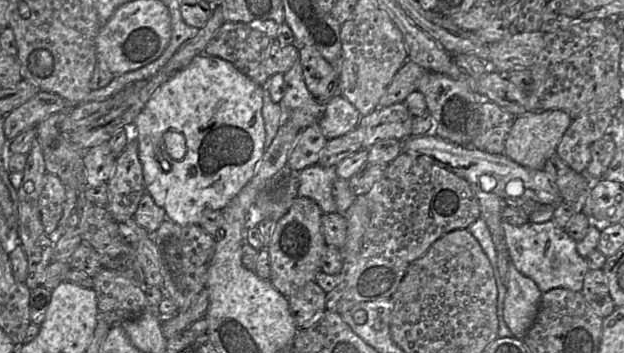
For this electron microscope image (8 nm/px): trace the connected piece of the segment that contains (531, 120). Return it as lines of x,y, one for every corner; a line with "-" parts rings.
562,110
526,112
516,118
506,139
504,154
523,167
544,170
572,121
573,118

